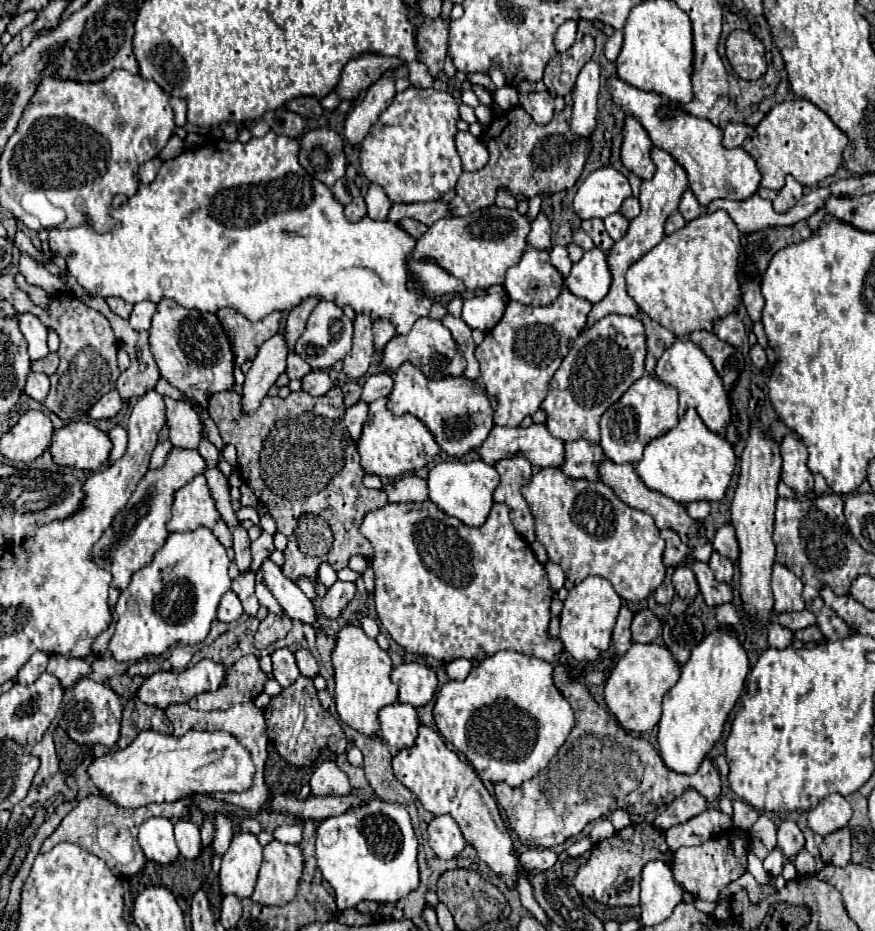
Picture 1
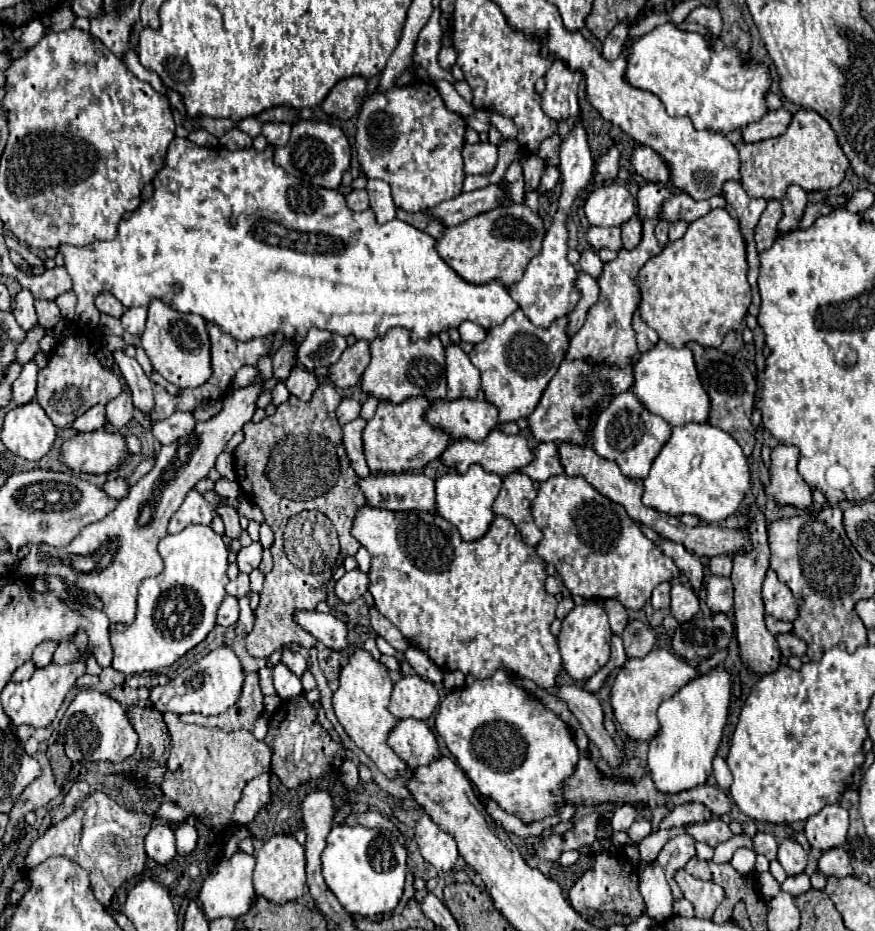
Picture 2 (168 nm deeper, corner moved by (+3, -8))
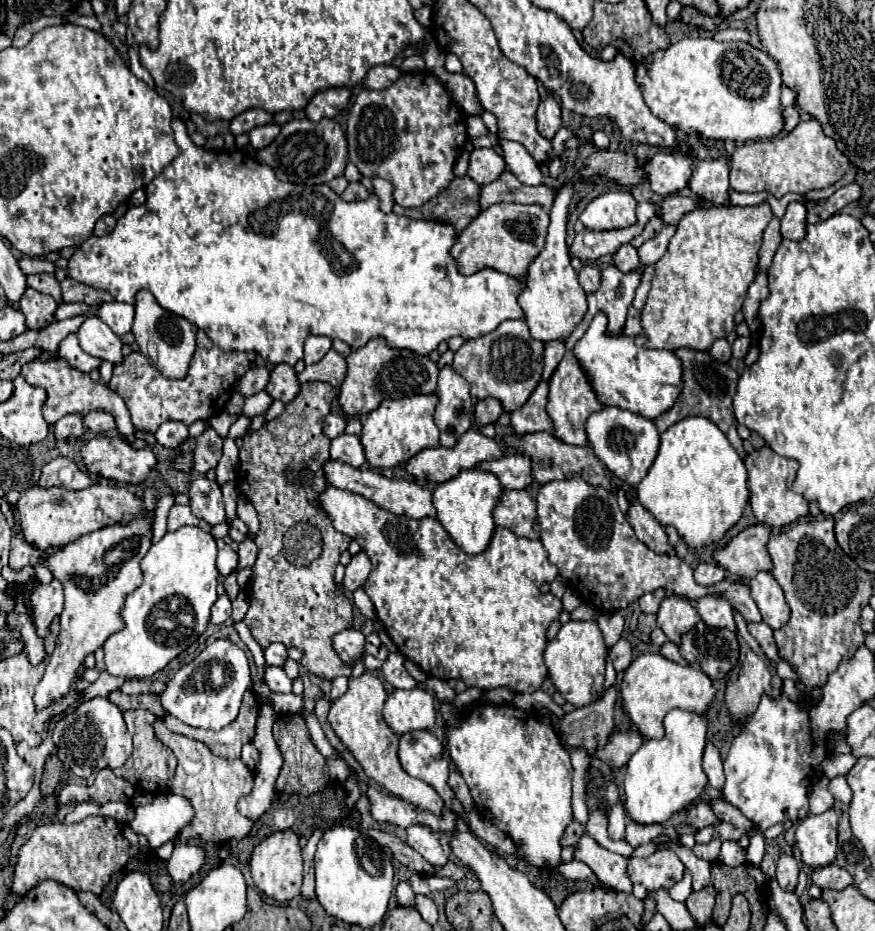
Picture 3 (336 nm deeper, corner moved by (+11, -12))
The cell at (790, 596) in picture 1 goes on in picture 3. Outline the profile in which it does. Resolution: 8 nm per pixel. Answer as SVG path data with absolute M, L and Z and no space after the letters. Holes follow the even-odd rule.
M760 571L750 581L750 595L756 601L756 605L762 613L762 621L766 625L770 625L772 629L778 629L788 621L790 607L784 599L784 591L780 589L780 585L776 583L776 579L770 573Z

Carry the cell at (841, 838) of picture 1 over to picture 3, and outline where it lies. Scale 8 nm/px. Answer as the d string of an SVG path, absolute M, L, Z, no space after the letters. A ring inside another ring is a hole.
M832 863L832 865L826 865L826 867L814 869L812 883L818 885L820 889L836 889L836 891L842 891L844 887L852 885L854 879L850 877L850 873L846 869L842 869L836 863Z

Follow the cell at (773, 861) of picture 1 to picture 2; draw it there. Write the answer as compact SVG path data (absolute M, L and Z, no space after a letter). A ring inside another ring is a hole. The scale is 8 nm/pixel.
M770 871L758 873L758 887L760 887L760 893L762 893L764 897L774 897L774 895L780 891L780 885L778 885L778 881L772 877Z

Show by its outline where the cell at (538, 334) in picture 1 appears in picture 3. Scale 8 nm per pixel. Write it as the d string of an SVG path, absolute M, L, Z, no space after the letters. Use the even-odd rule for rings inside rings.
M504 321L496 331L478 337L478 339L466 339L464 345L454 353L454 371L460 373L468 383L470 383L470 395L476 399L486 399L486 397L496 397L502 401L504 409L508 413L516 411L526 403L530 393L536 389L542 377L542 357L544 357L544 343L536 341L530 337L526 321Z

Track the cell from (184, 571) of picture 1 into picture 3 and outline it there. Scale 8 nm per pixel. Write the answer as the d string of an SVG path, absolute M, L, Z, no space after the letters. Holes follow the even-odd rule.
M180 527L178 531L168 531L158 543L154 543L150 549L148 549L148 553L146 553L146 557L140 561L140 569L142 569L142 573L144 573L144 581L142 581L142 585L136 589L136 591L132 591L128 597L126 597L126 601L124 601L124 611L120 611L120 615L122 615L122 619L124 619L124 627L116 633L116 635L110 635L108 639L106 639L106 643L104 643L104 653L106 653L106 671L110 673L110 675L120 675L120 677L126 677L126 679L144 679L144 677L152 677L154 673L158 673L158 671L162 671L176 655L180 655L182 651L186 651L204 631L206 631L206 625L208 625L208 621L210 621L210 609L212 609L212 605L214 605L214 601L218 599L218 595L216 595L216 577L218 577L218 569L216 569L216 541L214 541L214 537L210 535L210 533L206 533L206 531L202 531L200 527Z

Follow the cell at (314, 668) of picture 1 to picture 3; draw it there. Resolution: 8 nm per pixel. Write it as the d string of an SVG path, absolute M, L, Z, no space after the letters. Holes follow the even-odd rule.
M270 643L266 649L264 649L264 659L266 659L266 665L278 665L282 667L284 661L288 657L288 651L282 643Z

